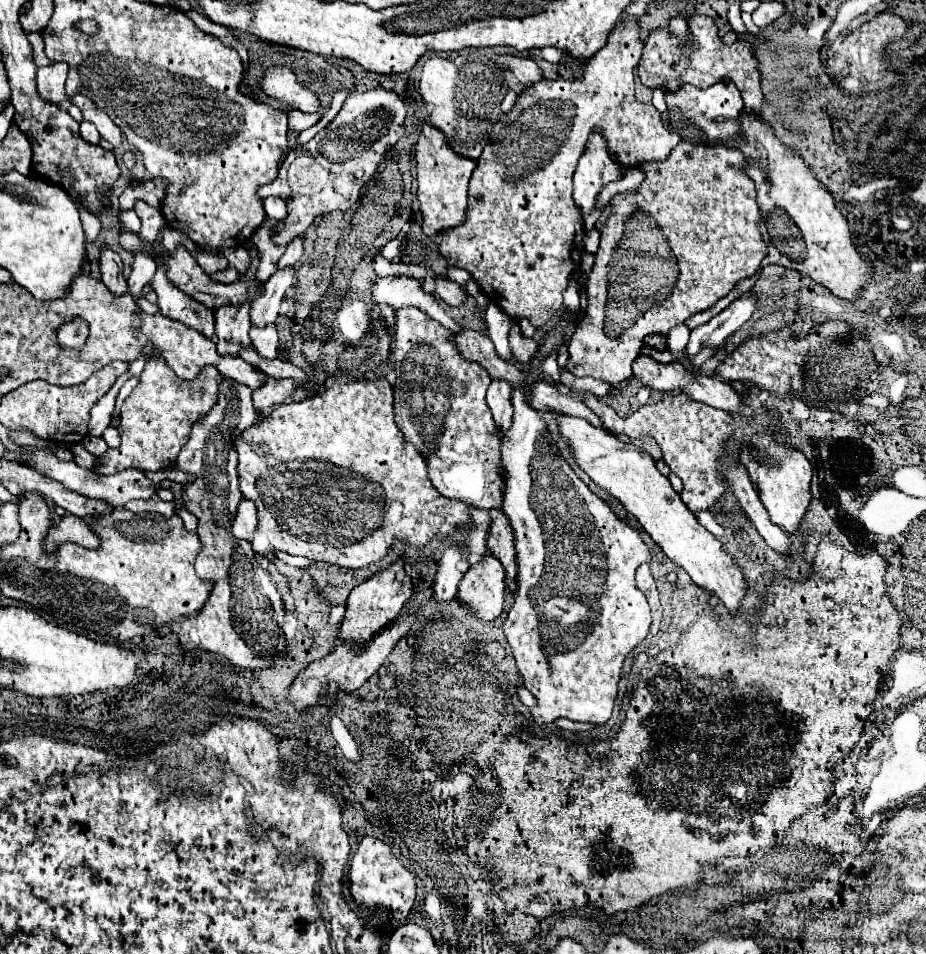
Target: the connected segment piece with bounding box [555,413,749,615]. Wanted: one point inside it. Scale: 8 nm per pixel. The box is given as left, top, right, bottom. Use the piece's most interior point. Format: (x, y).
(628, 473)

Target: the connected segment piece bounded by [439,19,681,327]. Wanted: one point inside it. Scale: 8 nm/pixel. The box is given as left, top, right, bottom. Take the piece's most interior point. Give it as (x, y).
(522, 239)

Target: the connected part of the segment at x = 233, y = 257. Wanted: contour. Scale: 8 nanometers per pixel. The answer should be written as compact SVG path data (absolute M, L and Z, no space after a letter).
M231 249L231 251L219 251L217 255L223 255L227 261L229 261L229 265L233 265L239 273L245 273L247 269L249 269L249 261L251 261L251 257L247 255L247 251L245 249Z

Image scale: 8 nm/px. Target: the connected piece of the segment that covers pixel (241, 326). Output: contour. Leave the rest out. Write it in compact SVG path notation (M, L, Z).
M219 307L215 311L215 339L219 355L237 357L241 349L247 349L251 321L247 319L249 307Z

